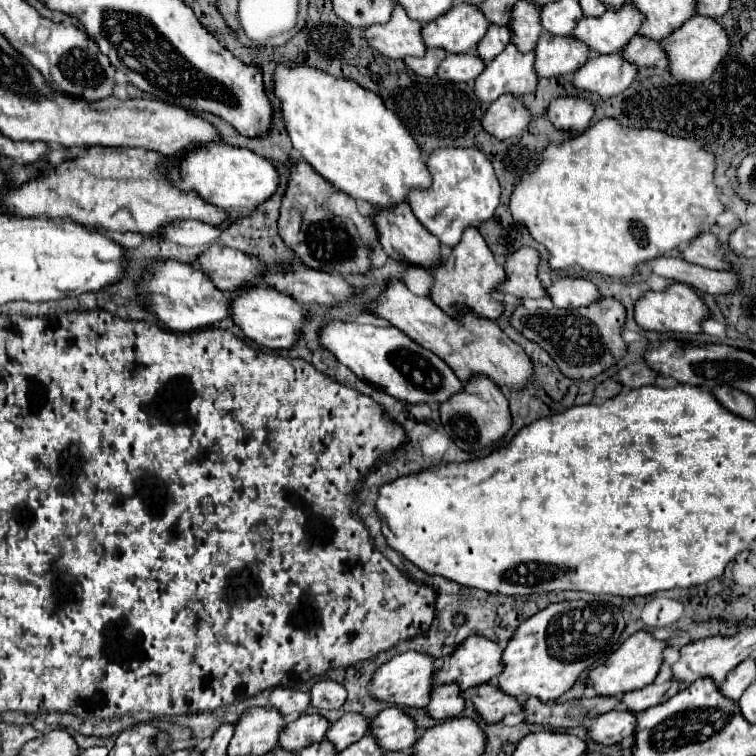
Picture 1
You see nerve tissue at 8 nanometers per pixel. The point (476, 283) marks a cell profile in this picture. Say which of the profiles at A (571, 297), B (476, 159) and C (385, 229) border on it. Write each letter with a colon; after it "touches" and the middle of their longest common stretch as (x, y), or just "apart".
A: apart
B: touches (461, 236)
C: touches (439, 264)

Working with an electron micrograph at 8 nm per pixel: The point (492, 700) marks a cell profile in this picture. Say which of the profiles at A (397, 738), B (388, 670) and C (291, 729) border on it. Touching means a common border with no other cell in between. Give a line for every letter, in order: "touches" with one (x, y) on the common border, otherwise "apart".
A: apart
B: apart
C: apart

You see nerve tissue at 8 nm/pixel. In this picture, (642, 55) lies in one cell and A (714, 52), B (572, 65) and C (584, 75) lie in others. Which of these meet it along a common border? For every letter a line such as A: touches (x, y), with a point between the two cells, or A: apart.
A: touches (663, 50)
B: apart
C: touches (628, 61)

